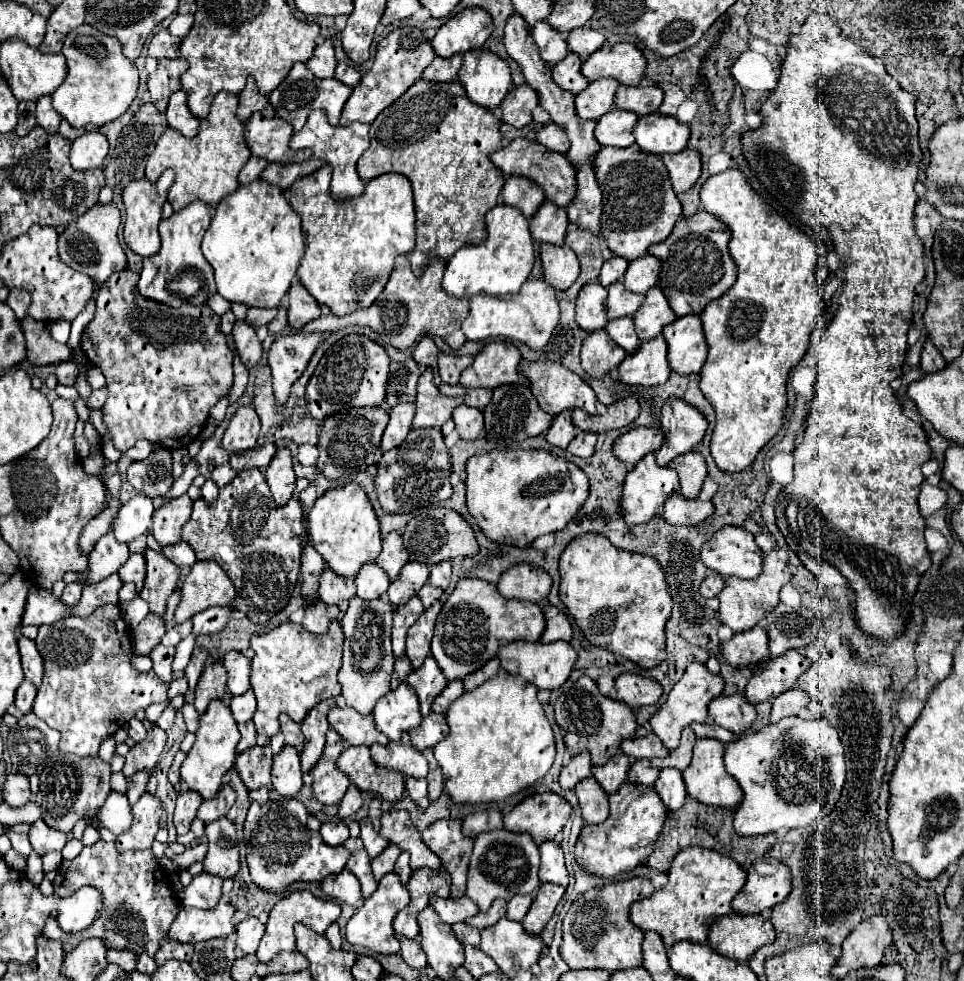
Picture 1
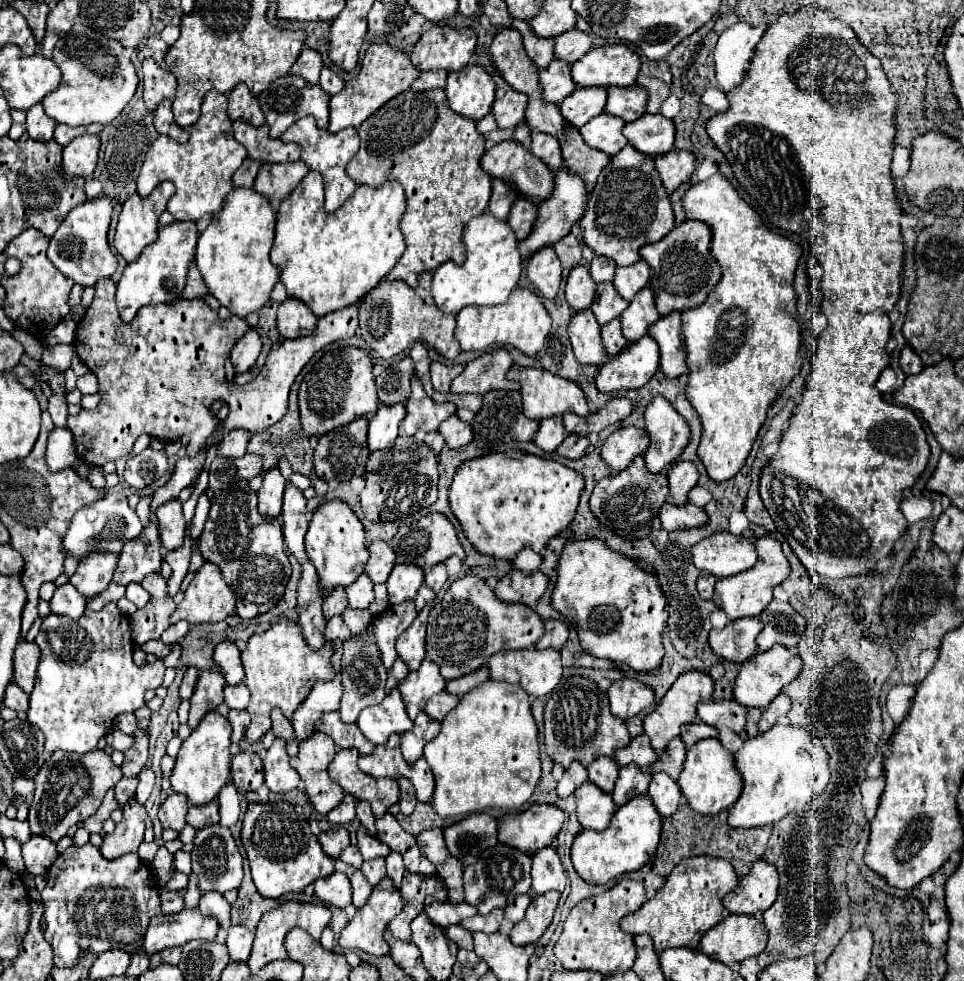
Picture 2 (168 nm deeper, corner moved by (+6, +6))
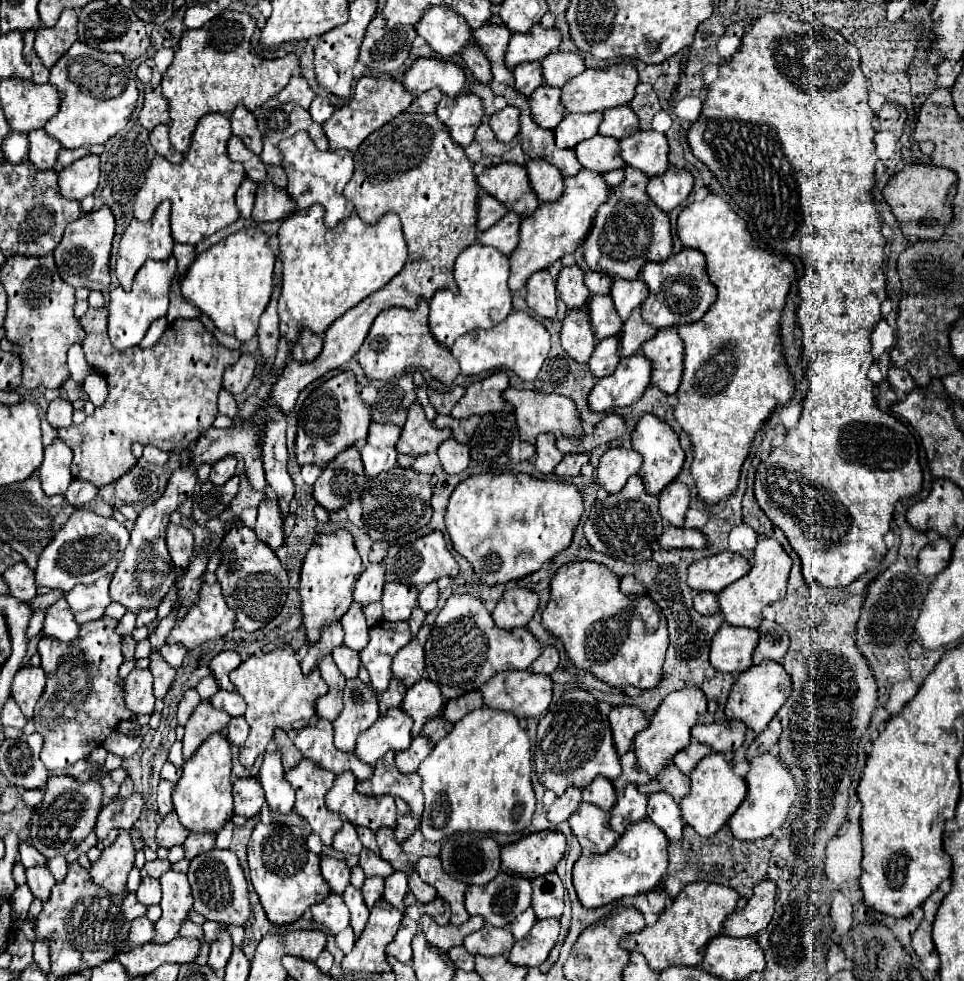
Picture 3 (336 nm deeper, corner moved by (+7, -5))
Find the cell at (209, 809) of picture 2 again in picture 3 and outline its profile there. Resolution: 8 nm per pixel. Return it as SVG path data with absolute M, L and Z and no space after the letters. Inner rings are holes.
M189 833L183 847L185 847L185 859L193 859L195 855L215 847L215 833Z

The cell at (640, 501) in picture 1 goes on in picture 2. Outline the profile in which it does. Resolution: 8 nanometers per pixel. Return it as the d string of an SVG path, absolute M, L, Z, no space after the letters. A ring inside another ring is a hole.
M636 456L626 470L618 472L616 476L608 476L594 486L594 492L590 496L590 510L608 530L632 542L648 536L652 520L658 516L658 510L666 502L666 498L668 498L666 474L648 472L644 458Z

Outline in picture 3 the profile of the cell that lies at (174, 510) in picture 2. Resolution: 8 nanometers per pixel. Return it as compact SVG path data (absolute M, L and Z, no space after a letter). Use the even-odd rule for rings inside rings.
M169 523L167 527L167 549L173 559L173 565L183 571L193 557L193 533L183 525Z

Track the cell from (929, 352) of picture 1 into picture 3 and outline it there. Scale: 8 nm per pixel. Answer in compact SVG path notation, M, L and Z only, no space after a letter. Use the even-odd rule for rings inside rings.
M891 367L887 379L889 379L891 387L895 387L897 391L903 391L903 393L909 393L915 387L915 381L911 381L911 375L907 375L907 371L903 371L899 367Z

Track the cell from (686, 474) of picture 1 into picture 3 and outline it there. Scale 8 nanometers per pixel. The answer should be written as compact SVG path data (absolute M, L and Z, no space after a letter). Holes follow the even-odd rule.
M671 481L659 493L659 513L675 527L683 527L685 511L689 507L689 487L681 481Z

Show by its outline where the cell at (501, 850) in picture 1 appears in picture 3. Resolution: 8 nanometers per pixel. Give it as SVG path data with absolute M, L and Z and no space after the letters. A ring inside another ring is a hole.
M503 871L483 885L483 889L479 885L471 885L465 893L465 909L469 915L481 915L493 927L509 925L529 905L531 881Z

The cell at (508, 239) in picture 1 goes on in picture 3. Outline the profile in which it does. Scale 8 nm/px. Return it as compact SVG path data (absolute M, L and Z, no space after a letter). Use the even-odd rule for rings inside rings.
M473 243L463 249L455 261L455 281L459 293L453 295L449 289L439 289L429 301L429 327L435 339L451 347L459 335L465 335L471 329L489 329L501 323L511 313L511 289L507 285L509 279L509 257L499 249L489 245Z

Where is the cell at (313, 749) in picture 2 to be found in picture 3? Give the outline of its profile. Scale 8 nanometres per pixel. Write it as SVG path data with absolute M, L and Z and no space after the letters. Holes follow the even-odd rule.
M303 759L297 767L287 771L285 777L297 793L295 811L309 821L313 833L317 833L325 845L331 845L333 835L343 825L341 815L329 811L325 805L325 793L333 785L335 773L311 763L311 759Z

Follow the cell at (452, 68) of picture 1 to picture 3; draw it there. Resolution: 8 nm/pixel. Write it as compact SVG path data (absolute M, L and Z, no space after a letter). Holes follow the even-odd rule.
M433 87L431 91L415 97L407 111L411 111L411 113L435 113L435 107L441 101L441 97L443 97L443 93L437 87Z

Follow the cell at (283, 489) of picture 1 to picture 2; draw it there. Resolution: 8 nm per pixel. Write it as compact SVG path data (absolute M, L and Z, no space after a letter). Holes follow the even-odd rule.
M278 468L266 472L262 488L258 490L258 512L264 518L278 518L282 512L282 494L286 480Z

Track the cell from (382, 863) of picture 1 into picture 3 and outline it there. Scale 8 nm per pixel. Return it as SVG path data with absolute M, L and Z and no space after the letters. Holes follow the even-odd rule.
M367 877L365 883L363 883L363 899L365 899L365 905L371 909L375 905L375 901L381 899L383 895L383 877Z

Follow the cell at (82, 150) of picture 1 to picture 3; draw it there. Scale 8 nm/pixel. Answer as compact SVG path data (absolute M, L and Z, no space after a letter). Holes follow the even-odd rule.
M85 155L59 171L59 191L67 199L81 201L99 183L99 155Z

